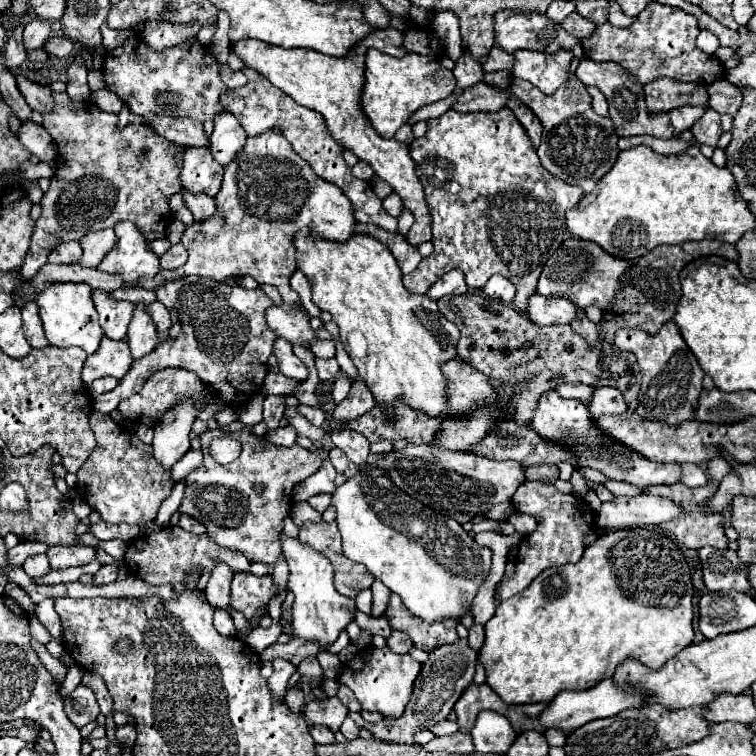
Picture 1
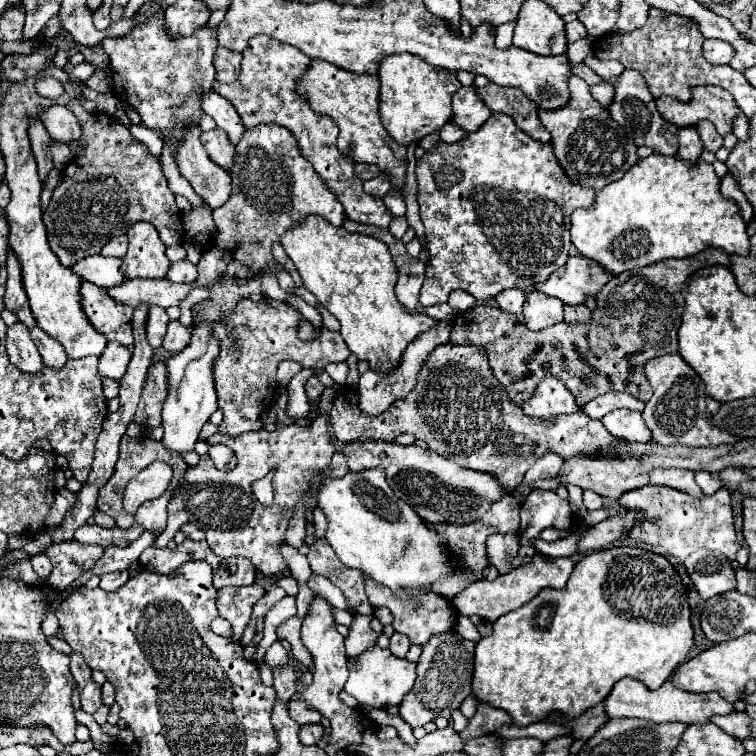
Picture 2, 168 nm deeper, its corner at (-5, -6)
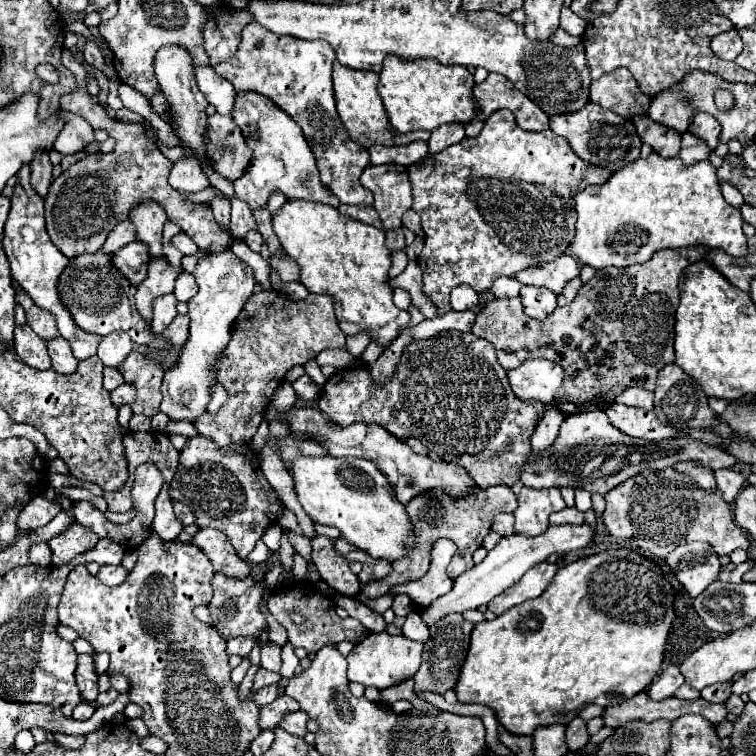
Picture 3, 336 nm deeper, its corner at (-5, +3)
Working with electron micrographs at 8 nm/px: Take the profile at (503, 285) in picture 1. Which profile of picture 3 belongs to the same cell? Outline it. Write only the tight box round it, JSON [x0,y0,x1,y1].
[491,276,521,298]

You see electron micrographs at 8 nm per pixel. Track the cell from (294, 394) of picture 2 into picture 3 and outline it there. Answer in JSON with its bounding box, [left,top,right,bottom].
[315,348,353,368]

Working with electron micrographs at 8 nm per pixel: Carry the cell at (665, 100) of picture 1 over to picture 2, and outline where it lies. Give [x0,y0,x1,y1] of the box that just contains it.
[655,85,741,137]

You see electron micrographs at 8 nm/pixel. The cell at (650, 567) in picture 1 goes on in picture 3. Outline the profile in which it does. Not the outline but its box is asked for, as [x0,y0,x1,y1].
[455,548,675,734]

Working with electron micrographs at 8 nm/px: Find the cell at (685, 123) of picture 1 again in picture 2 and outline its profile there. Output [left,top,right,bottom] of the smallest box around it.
[677,127,703,163]

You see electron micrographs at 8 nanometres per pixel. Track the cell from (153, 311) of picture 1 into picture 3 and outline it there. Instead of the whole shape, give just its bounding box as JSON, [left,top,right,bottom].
[163,314,189,346]

